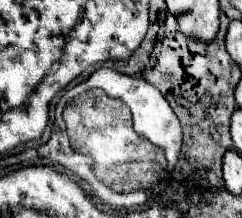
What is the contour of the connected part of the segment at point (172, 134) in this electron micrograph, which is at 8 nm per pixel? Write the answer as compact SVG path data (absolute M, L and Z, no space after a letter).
M101 67L97 71L93 71L91 75L101 75L101 83L97 83L97 87L101 85L103 91L107 91L107 95L111 97L119 97L121 101L125 101L131 109L131 115L133 115L133 123L135 123L135 131L139 131L141 135L145 135L153 145L161 147L165 151L165 157L167 157L167 167L175 167L177 163L177 155L181 151L181 125L179 125L179 119L177 115L173 113L171 105L167 103L167 99L163 97L163 93L151 85L149 81L141 79L141 77L129 77L129 75L123 75L115 69L107 69L107 67Z

